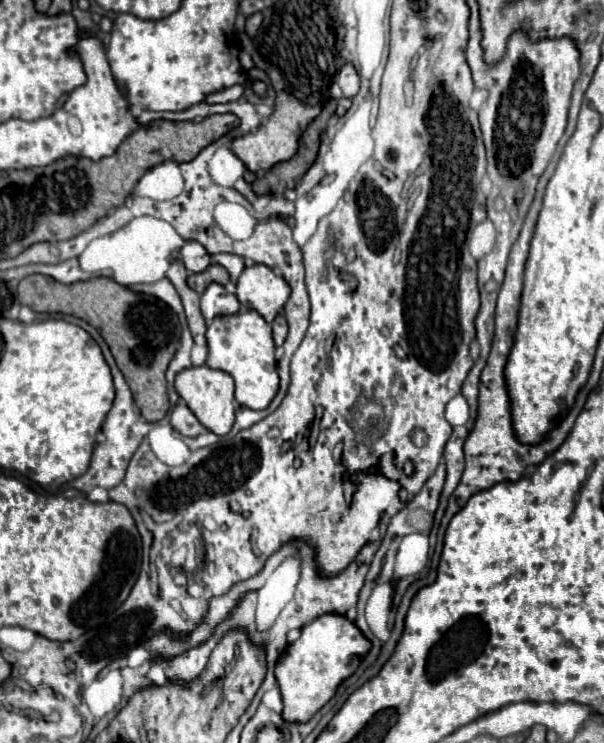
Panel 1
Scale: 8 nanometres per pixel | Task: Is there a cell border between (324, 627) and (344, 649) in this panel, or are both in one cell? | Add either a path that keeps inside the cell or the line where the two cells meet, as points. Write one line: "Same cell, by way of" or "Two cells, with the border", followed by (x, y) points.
Same cell, by way of (328, 643)

